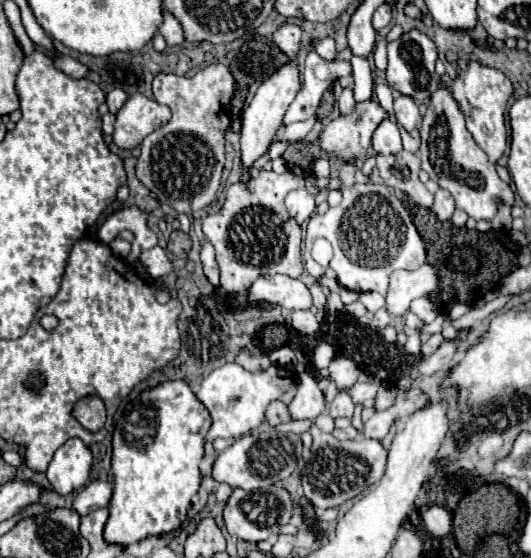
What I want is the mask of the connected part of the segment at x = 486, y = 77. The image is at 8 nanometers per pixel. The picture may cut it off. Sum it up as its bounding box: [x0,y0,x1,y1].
[452,60,514,162]

